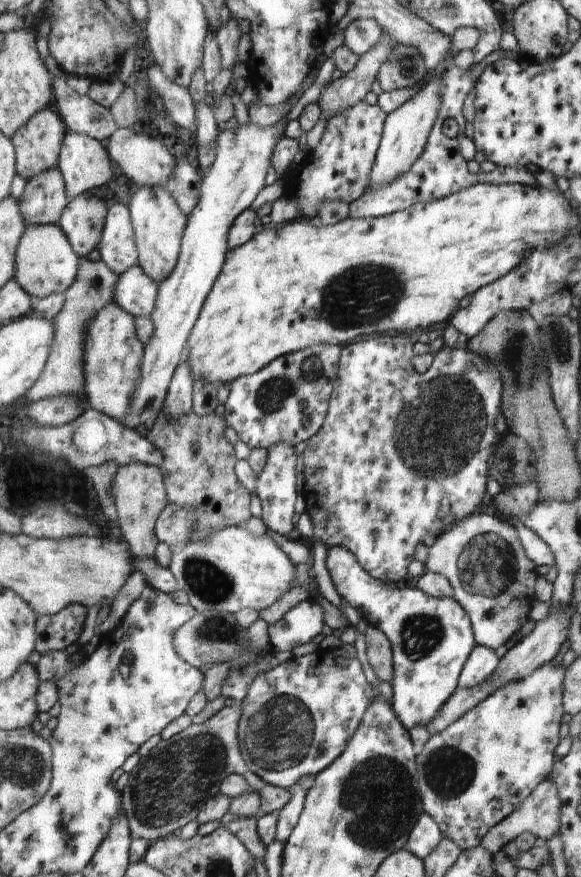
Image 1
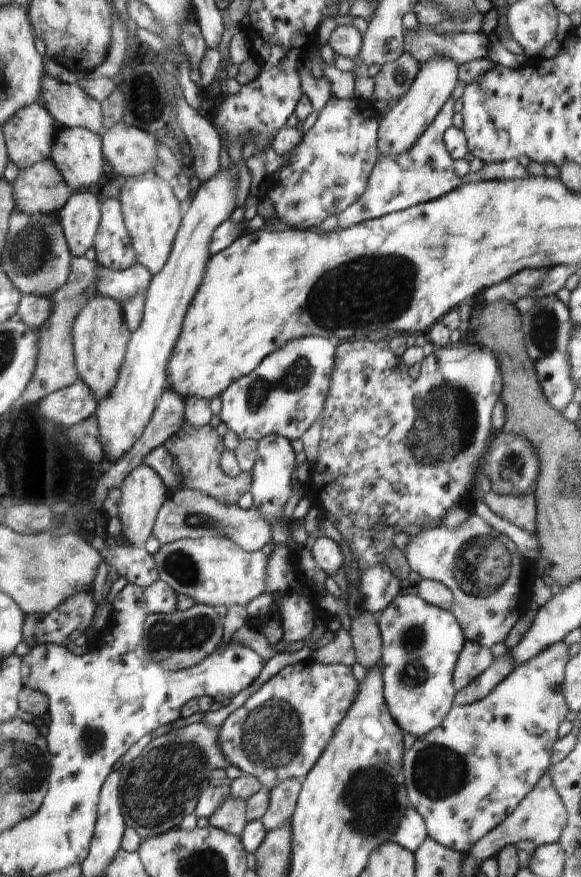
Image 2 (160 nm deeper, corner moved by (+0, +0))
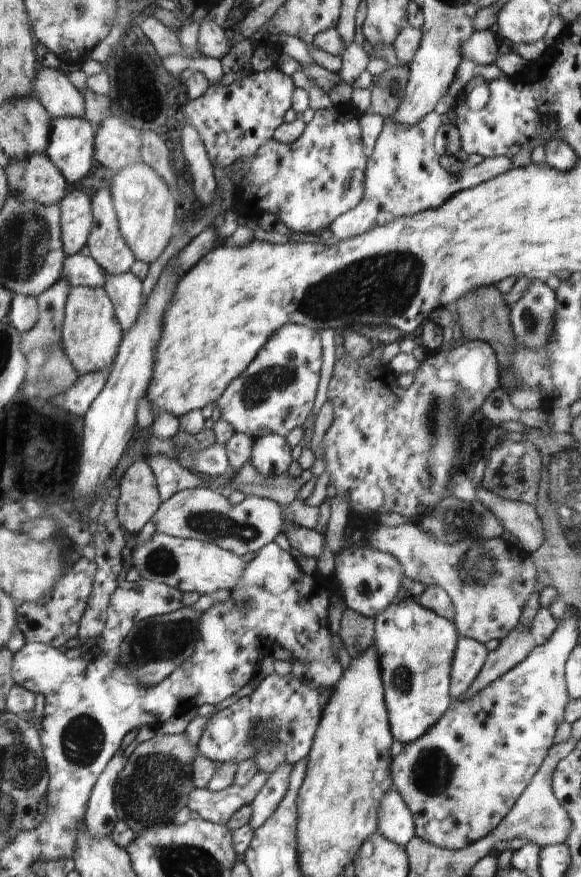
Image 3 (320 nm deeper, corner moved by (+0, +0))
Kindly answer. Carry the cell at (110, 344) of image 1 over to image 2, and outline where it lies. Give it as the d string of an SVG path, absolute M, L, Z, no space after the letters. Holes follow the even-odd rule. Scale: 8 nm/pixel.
M94 295L74 322L75 367L79 378L96 397L97 402L105 399L115 388L120 367L126 358L127 342L131 338L131 329L127 327L123 305L112 297Z

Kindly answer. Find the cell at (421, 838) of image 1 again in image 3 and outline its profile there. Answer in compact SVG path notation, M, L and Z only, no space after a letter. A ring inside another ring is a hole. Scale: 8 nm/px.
M394 788L386 791L381 798L377 810L377 831L403 847L416 834L414 817Z

